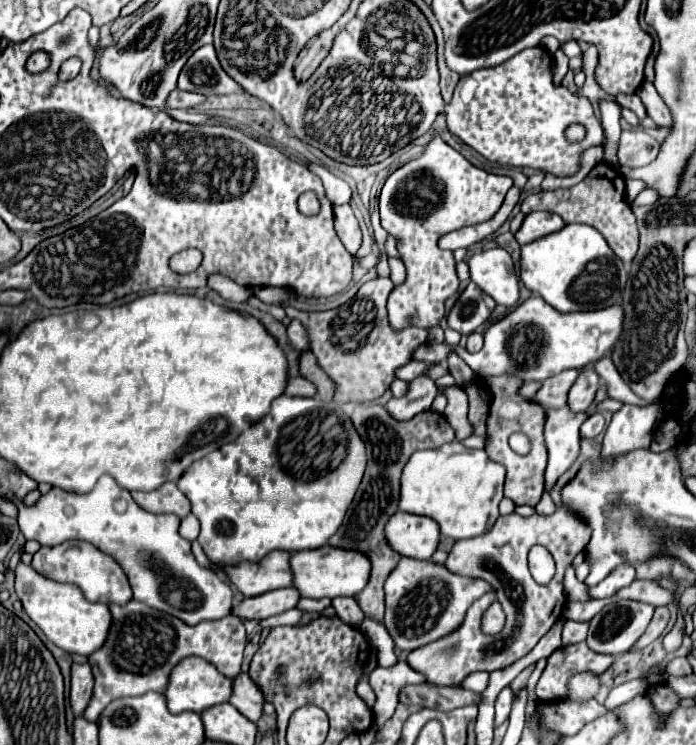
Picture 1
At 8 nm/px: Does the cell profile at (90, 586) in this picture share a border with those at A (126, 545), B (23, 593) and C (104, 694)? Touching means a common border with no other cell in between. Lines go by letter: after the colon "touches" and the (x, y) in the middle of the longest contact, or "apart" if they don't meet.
A: touches (104, 552)
B: touches (70, 584)
C: touches (120, 605)

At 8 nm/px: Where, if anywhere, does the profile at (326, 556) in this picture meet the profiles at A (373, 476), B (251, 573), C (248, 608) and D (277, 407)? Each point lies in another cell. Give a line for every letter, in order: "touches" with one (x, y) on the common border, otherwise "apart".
A: touches (360, 552)
B: touches (291, 569)
C: touches (298, 591)
D: touches (309, 549)

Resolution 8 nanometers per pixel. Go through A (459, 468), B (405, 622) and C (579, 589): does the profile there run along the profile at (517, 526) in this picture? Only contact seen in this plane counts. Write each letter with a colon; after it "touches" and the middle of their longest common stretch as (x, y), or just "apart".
A: touches (480, 535)
B: touches (467, 609)
C: touches (563, 584)

